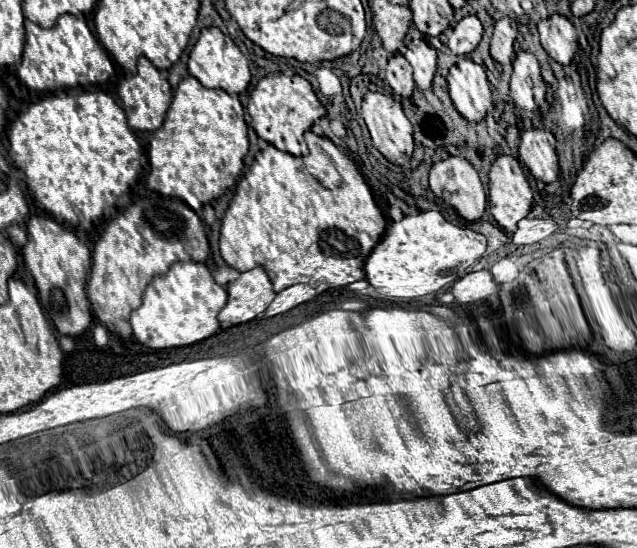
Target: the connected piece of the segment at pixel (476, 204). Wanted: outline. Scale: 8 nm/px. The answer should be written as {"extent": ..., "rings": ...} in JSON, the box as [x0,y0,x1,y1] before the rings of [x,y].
{"extent":[429,156,487,220],"rings":[[[449,156],[429,170],[429,186],[435,196],[453,206],[459,216],[479,220],[487,206],[487,194],[477,170],[463,156]]]}

